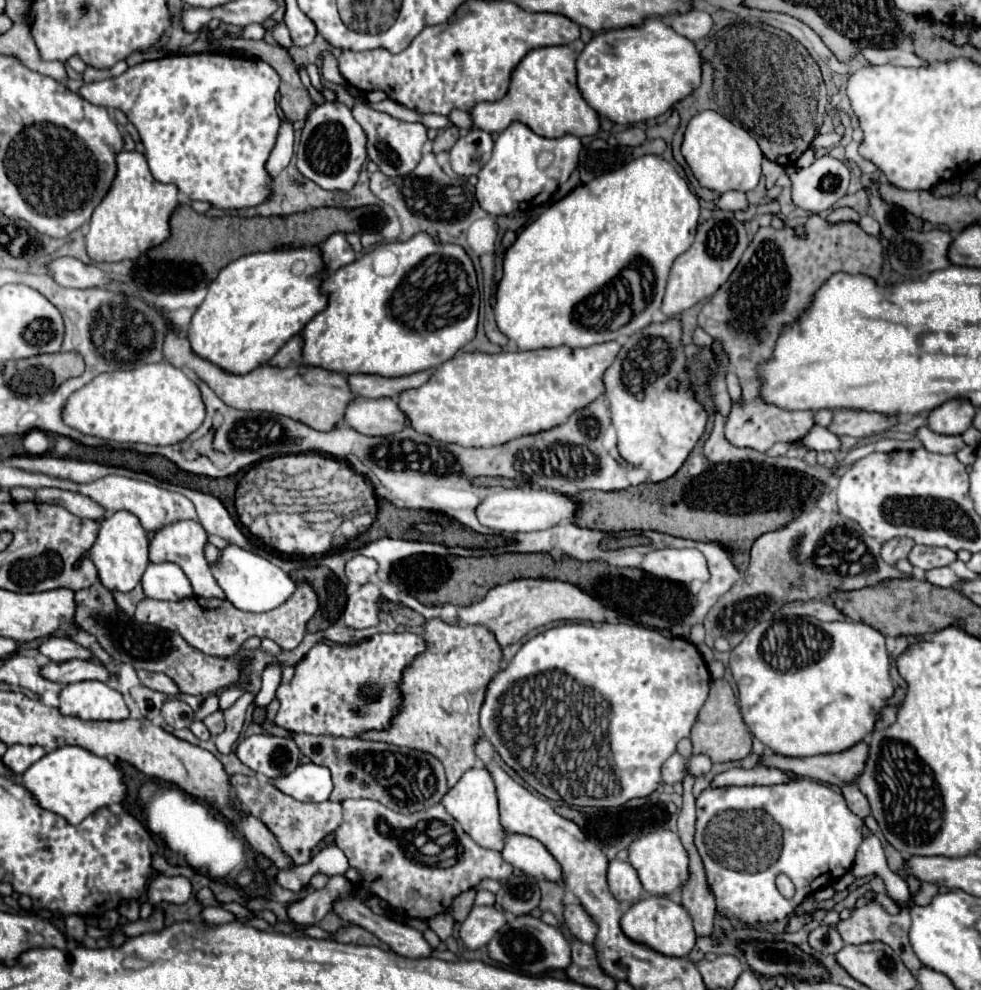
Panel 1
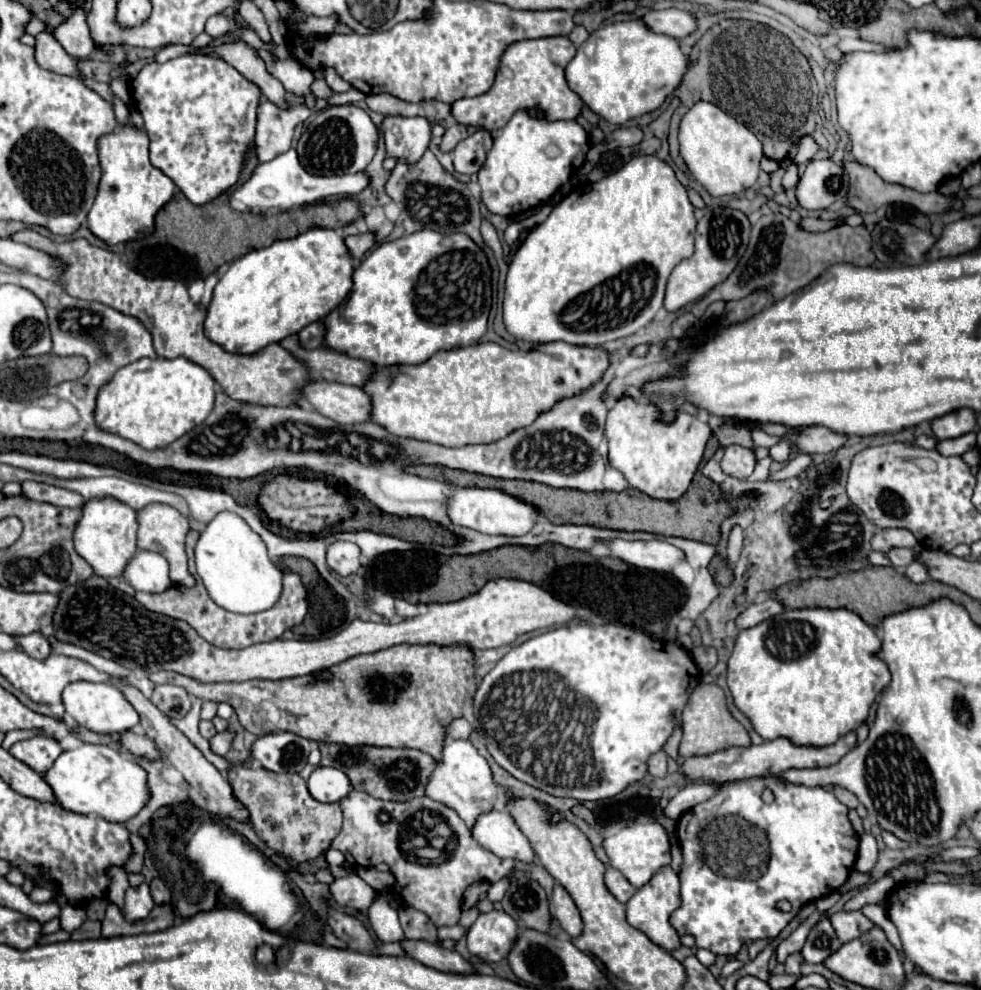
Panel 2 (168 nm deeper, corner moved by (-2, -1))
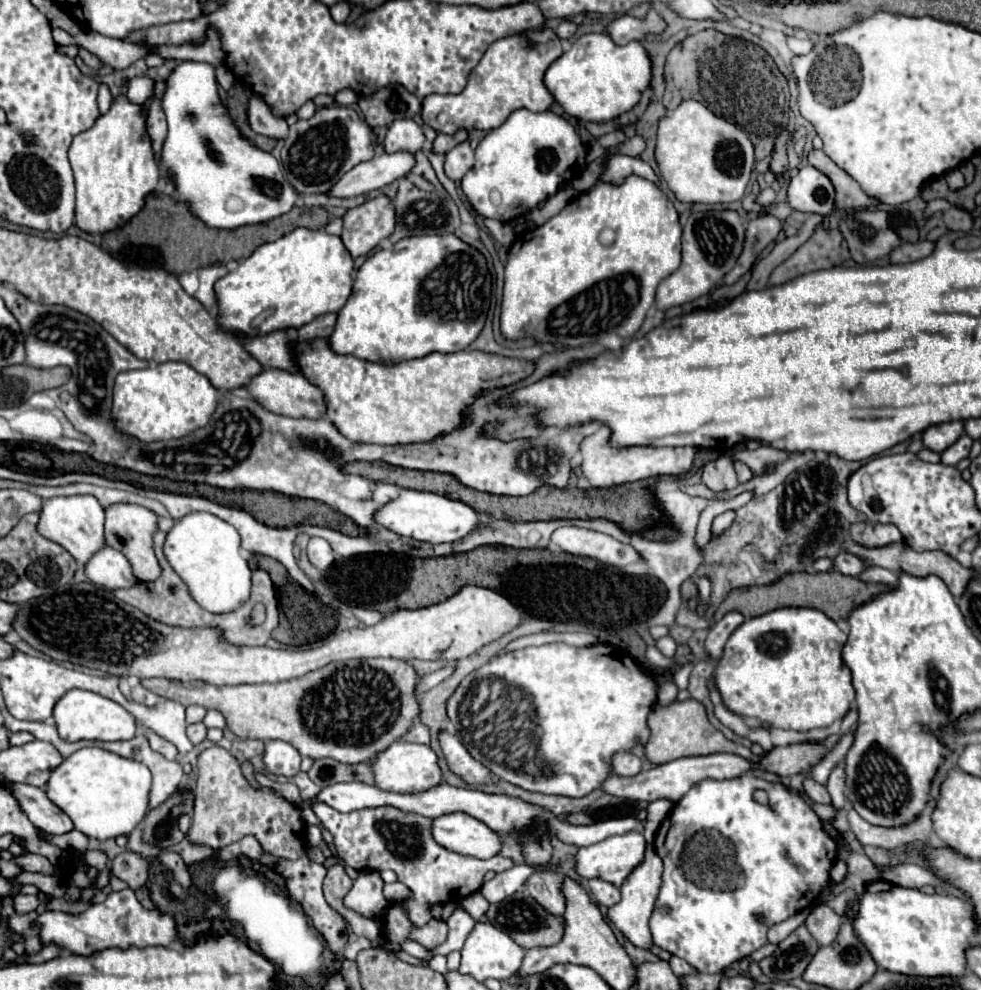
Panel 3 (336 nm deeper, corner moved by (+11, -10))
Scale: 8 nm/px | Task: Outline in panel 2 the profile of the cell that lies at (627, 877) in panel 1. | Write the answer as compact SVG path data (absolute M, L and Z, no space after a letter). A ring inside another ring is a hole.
M607 866L607 872L605 872L605 884L609 888L609 892L619 900L619 902L627 902L635 892L637 888L633 884L629 884L629 880L613 866Z

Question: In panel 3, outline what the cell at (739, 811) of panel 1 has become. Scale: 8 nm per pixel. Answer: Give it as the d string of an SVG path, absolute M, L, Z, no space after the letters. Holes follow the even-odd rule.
M744 773L740 777L734 777L734 779L722 779L722 781L716 781L716 779L704 779L704 781L698 781L676 805L674 809L668 813L668 817L660 823L658 831L656 831L656 839L654 839L654 845L658 849L658 855L662 857L664 861L664 875L662 875L662 885L660 885L660 891L658 891L658 897L656 897L656 903L654 903L654 911L652 911L652 917L650 917L650 931L652 931L652 943L658 945L660 949L688 961L694 969L702 971L702 973L720 973L724 969L728 969L732 963L740 961L742 957L746 957L748 953L760 949L766 945L766 931L776 925L776 923L782 923L786 921L788 917L804 911L806 907L810 907L822 893L822 889L828 887L830 883L830 869L832 865L836 863L838 859L838 843L822 829L822 823L820 823L820 817L804 803L804 799L794 793L794 791L788 791L782 783L768 783L768 781L762 781L758 777L754 777L752 773ZM756 789L764 789L770 797L770 803L768 805L760 805L754 801L754 791Z

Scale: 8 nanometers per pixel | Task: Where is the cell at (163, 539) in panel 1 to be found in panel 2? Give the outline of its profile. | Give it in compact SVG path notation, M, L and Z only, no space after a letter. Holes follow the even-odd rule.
M151 504L143 508L143 512L137 512L139 516L139 532L137 532L137 548L147 552L157 552L169 560L171 566L171 580L179 586L193 588L197 582L189 572L189 562L185 554L185 538L189 528L189 522L183 514L179 514L175 508L167 508L165 504Z

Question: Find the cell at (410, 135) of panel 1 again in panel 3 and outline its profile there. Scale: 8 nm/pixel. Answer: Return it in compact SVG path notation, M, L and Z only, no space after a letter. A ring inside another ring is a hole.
M398 119L388 127L386 139L384 139L384 151L396 153L396 151L410 151L416 153L422 149L424 133L422 127L414 119Z

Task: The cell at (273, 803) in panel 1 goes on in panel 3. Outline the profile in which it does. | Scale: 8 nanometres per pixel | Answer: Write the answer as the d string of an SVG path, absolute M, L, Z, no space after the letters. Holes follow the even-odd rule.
M212 745L198 755L196 777L196 807L192 815L192 827L186 839L194 845L206 845L222 849L246 835L254 835L262 849L274 857L298 859L306 849L306 825L300 817L300 809L284 797L270 793L270 789L254 791L244 779L238 759L224 747Z

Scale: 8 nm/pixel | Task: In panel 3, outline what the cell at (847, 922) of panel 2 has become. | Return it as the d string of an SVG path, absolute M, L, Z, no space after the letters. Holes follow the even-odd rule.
M820 903L808 913L804 927L818 941L818 945L830 945L830 941L834 941L838 933L840 923L842 923L842 917L836 915L826 903Z

